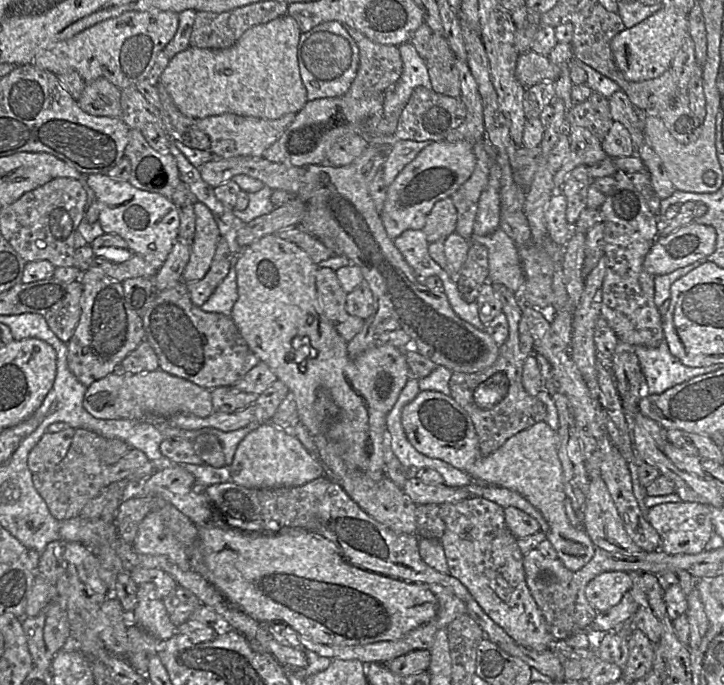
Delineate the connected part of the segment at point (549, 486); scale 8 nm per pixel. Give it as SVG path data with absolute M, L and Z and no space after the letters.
M539 422L509 438L497 450L481 456L467 473L472 482L484 480L490 485L510 489L521 494L542 515L548 524L547 540L557 552L558 560L571 570L578 571L594 556L596 547L587 533L569 522L565 511L563 469L558 456L560 437L546 422Z

